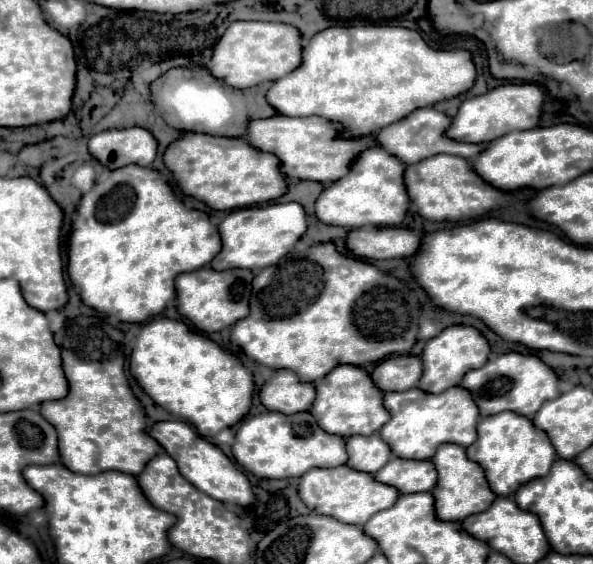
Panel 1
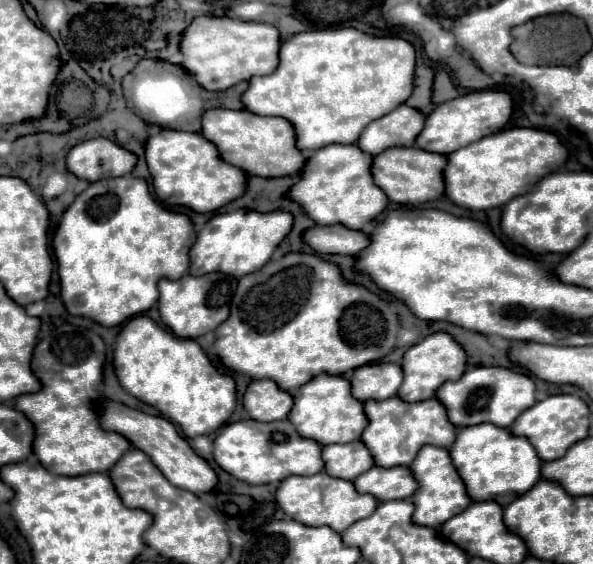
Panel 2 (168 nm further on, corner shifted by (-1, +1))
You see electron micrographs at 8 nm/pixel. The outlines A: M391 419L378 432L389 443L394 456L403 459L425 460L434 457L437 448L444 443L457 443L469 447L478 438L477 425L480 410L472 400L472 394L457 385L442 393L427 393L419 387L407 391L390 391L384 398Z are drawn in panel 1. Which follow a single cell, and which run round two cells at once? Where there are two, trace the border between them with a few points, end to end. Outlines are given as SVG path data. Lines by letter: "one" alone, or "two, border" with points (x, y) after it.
A: one

